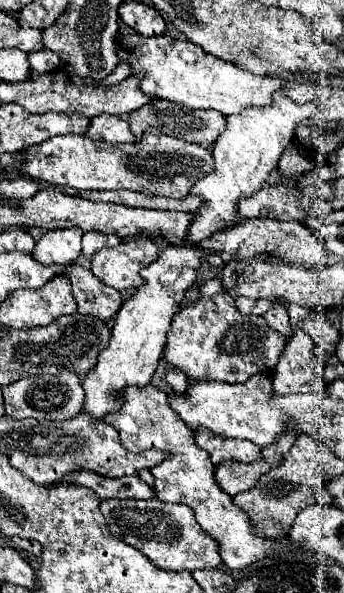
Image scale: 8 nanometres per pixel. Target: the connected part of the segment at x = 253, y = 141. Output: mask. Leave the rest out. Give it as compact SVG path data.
M284 88L272 94L272 104L270 106L250 106L244 108L238 116L228 116L226 130L220 134L220 138L214 142L214 170L212 174L204 176L202 180L196 180L192 194L204 198L204 206L200 208L198 214L194 214L194 222L190 226L190 240L202 240L208 238L210 234L228 228L238 220L238 198L240 196L250 196L256 190L262 188L266 182L270 170L276 168L284 148L292 142L296 128L300 124L306 124L316 116L316 106L306 102L306 104L296 104L292 98L284 94Z

